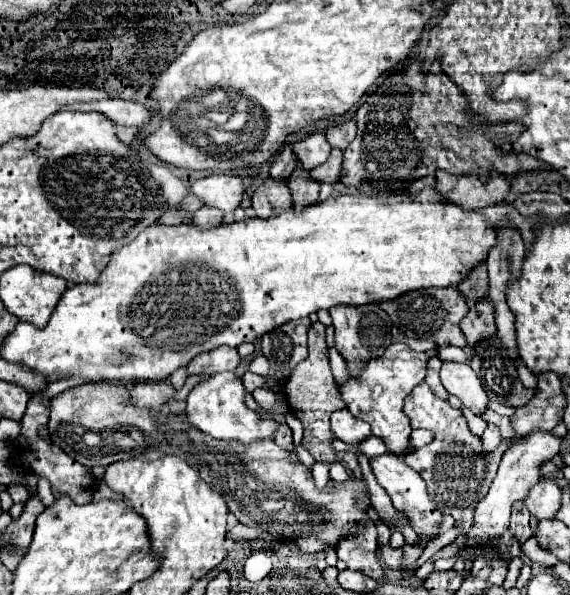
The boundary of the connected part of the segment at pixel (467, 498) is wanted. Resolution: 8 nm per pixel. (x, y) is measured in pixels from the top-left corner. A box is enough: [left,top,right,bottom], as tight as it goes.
[403,382,509,532]

